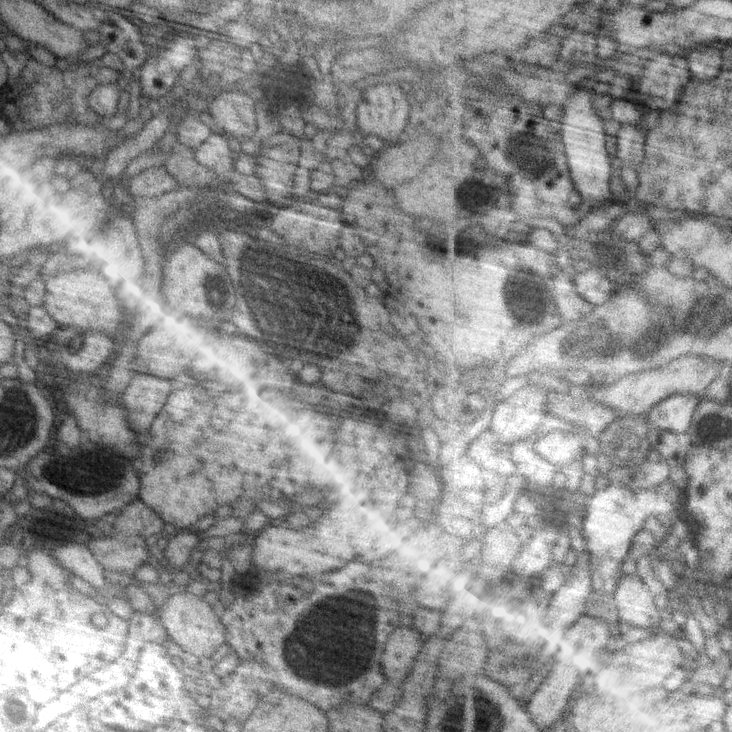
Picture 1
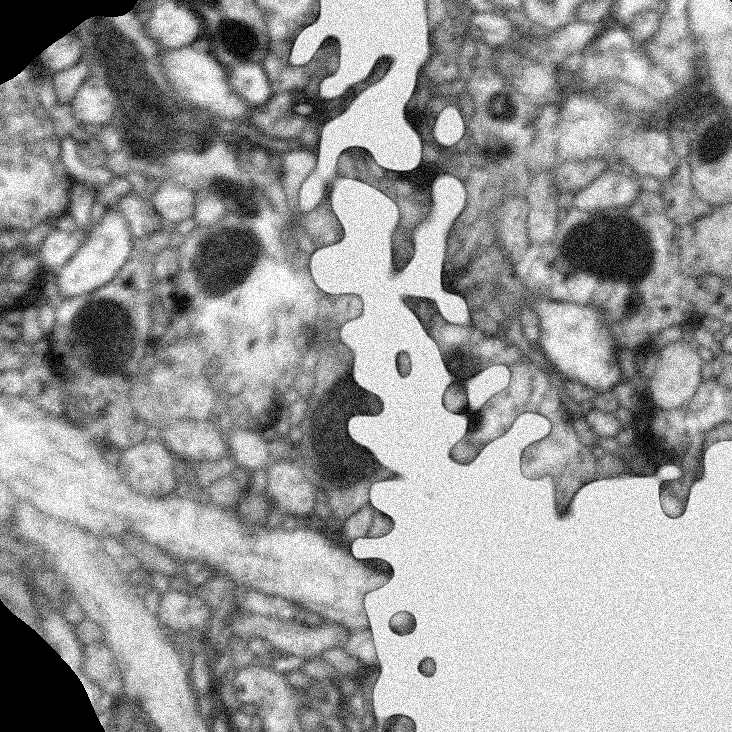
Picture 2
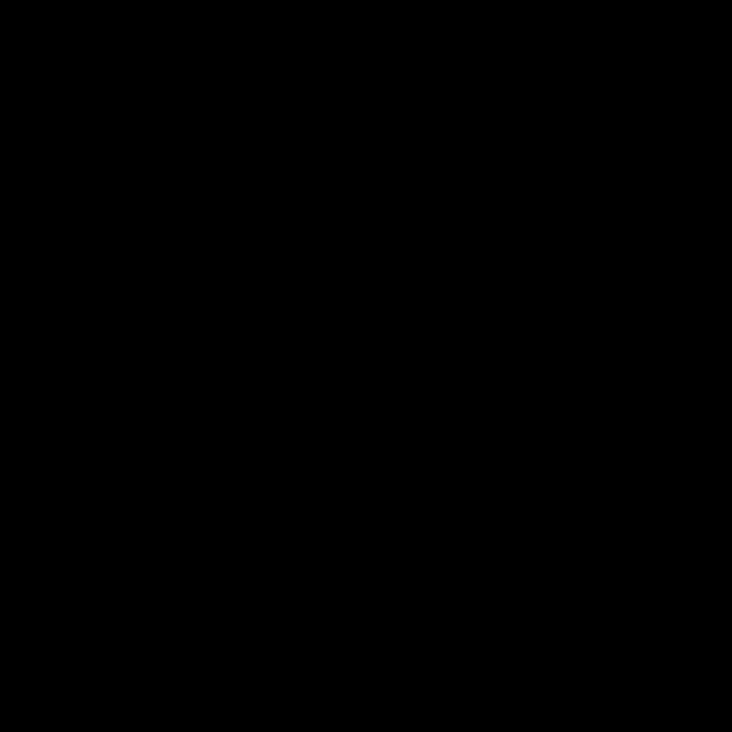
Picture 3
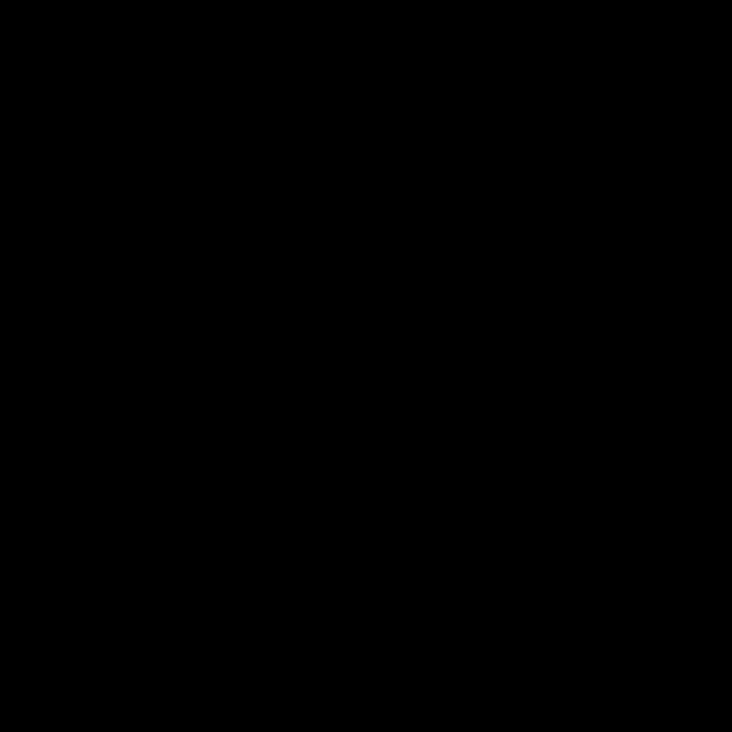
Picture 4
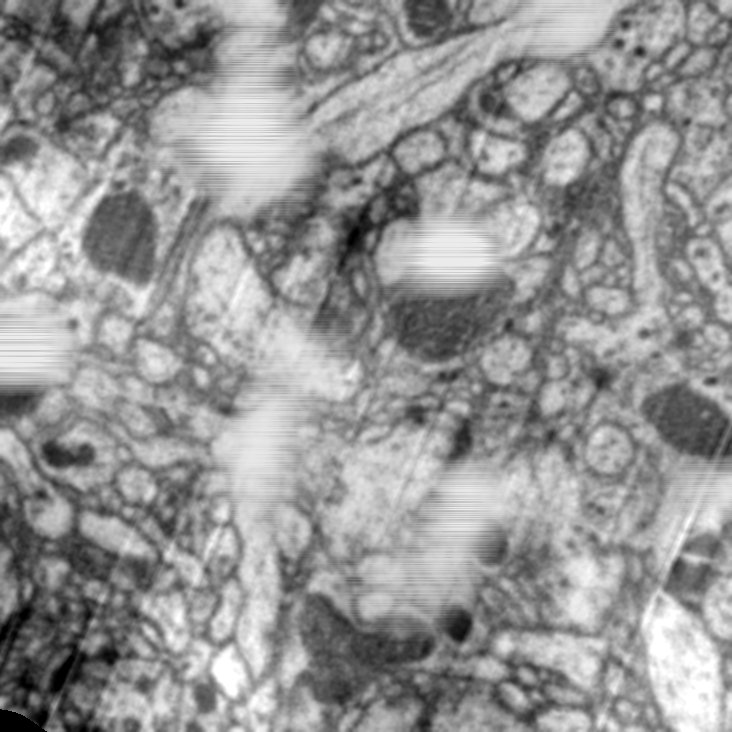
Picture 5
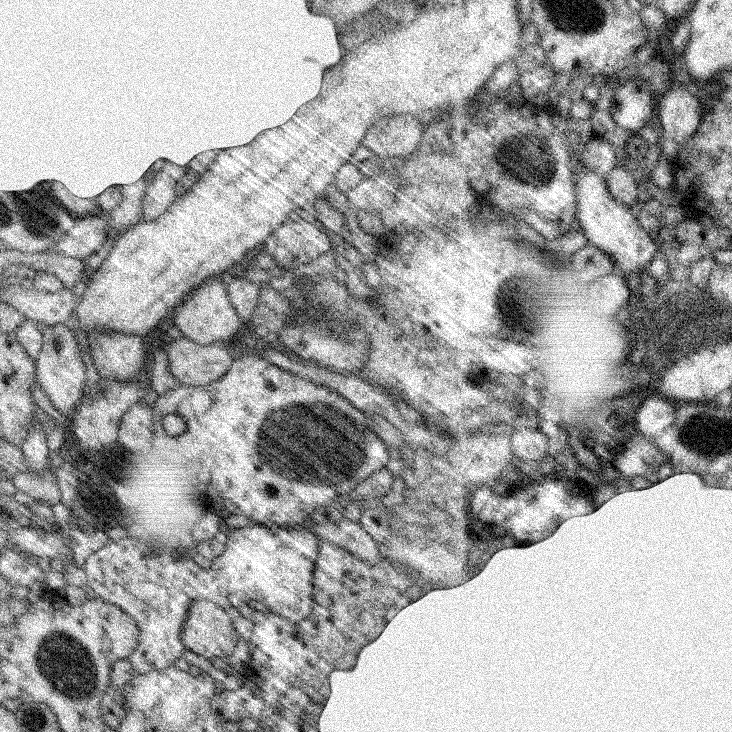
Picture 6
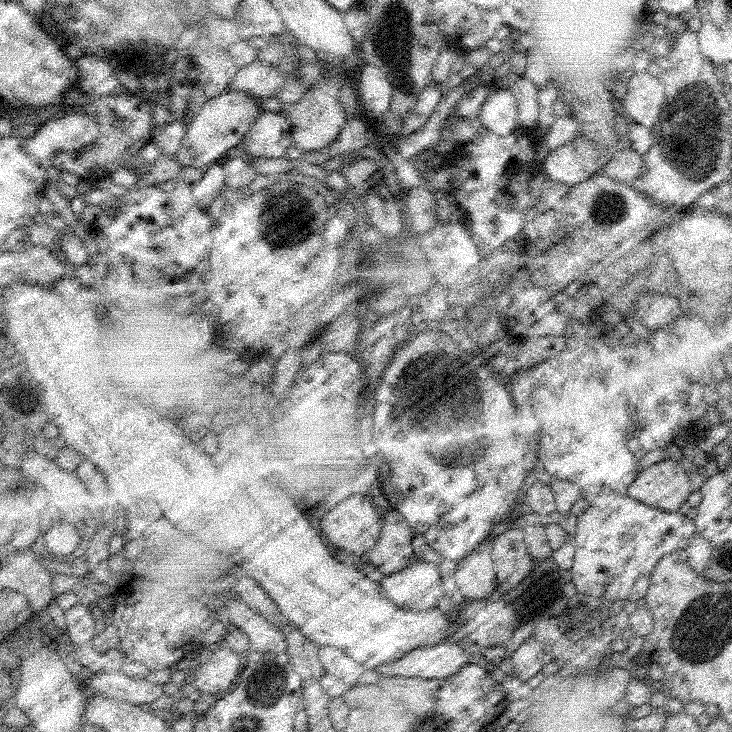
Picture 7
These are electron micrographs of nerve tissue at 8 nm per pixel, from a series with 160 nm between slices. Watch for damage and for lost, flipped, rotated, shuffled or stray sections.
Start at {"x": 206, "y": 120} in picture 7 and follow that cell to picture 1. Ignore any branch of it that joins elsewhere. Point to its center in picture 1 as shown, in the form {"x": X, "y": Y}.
{"x": 585, "y": 137}

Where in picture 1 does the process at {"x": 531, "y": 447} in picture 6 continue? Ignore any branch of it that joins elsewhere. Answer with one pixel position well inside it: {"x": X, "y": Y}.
{"x": 560, "y": 448}

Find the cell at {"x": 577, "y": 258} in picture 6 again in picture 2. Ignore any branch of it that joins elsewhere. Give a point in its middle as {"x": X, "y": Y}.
{"x": 143, "y": 219}

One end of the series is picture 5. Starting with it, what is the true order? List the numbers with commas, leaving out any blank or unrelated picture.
5, 1, 2, 6, 7

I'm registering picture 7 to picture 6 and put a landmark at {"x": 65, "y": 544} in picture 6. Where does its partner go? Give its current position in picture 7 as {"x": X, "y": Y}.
{"x": 582, "y": 647}

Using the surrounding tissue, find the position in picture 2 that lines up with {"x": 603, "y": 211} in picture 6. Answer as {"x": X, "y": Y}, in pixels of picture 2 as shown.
{"x": 109, "y": 248}

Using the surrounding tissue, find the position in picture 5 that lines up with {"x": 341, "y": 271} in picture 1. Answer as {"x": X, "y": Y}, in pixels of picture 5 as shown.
{"x": 457, "y": 373}

